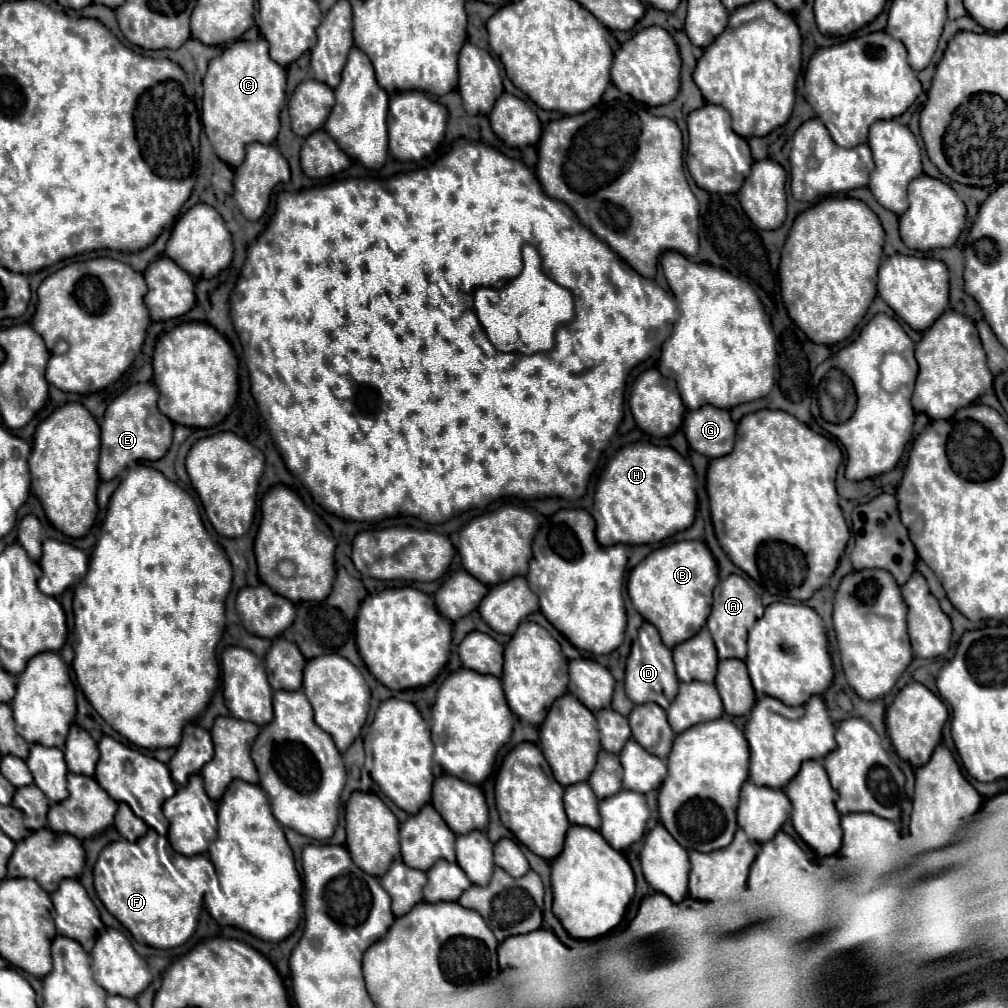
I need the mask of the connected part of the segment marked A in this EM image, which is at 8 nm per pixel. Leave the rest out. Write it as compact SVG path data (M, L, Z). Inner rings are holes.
M731 574L729 578L721 580L713 591L711 614L707 618L707 628L713 636L713 642L721 660L727 658L739 658L743 660L747 656L747 630L749 626L761 618L765 607L761 604L755 590L737 574Z

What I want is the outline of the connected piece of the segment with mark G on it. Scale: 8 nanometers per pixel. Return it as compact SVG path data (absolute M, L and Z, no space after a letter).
M701 406L695 412L687 412L685 436L695 452L707 458L719 458L733 450L735 422L731 420L729 410Z

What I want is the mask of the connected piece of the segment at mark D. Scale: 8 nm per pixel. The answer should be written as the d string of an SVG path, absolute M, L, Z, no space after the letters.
M643 622L639 630L639 638L631 646L627 668L625 668L625 692L629 700L633 704L655 702L667 710L667 706L671 704L671 698L675 698L677 694L677 686L679 686L679 680L675 674L671 650L661 642L657 628L649 622Z

